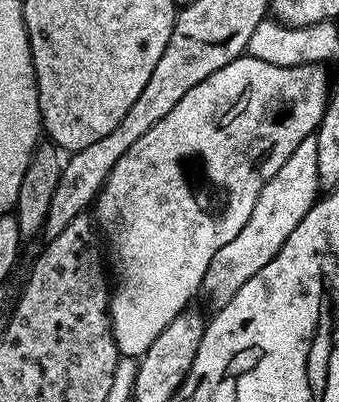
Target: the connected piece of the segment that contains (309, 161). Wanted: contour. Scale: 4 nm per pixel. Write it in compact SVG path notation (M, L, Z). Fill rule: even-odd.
M317 134L304 137L296 149L292 149L292 157L280 165L276 177L272 177L260 189L260 197L256 197L256 205L252 205L252 213L248 221L244 221L244 229L224 245L212 257L212 265L208 265L208 273L204 273L202 291L204 295L214 302L213 306L219 308L224 306L244 285L244 281L249 281L280 253L284 241L292 237L292 229L304 221L308 209L314 204L315 199L319 198L320 188L318 186L318 170L316 169L316 141Z

